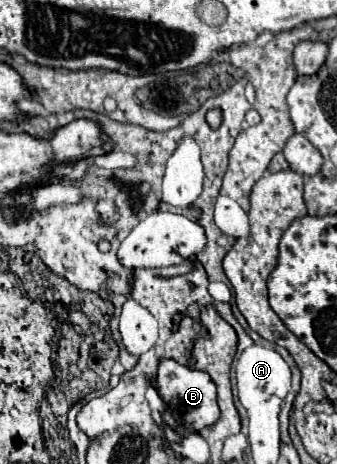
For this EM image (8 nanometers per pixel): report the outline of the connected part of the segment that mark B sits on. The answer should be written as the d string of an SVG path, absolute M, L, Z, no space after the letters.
M162 360L158 366L158 394L164 400L168 414L170 416L180 416L180 432L184 434L200 434L204 428L212 426L218 416L218 404L216 404L216 386L210 380L210 376L206 372L188 368L188 366L180 366L174 360Z

